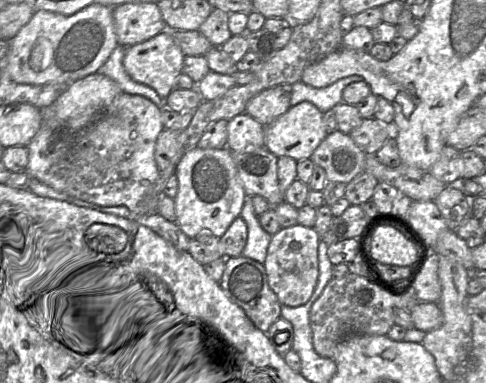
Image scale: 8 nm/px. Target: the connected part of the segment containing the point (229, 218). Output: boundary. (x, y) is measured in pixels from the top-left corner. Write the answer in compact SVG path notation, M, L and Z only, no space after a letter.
M195 147L179 160L175 176L178 180L174 198L176 224L189 238L211 235L220 238L239 217L246 194L235 173L232 152L227 148Z

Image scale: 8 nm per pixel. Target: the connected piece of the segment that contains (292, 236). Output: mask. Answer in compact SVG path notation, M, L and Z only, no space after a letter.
M298 224L289 228L281 228L271 236L263 266L268 285L281 305L298 307L310 298L317 279L319 241L320 236L313 228Z

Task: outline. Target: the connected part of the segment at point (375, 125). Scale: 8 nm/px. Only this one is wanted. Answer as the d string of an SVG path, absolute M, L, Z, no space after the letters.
M373 117L363 119L349 135L364 153L375 155L388 139L397 137L397 127L394 120L390 124L385 124Z

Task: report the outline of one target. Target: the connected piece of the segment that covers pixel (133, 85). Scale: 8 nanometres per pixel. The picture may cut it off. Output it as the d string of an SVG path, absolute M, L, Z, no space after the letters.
M117 45L117 47L110 54L108 60L97 72L115 81L121 88L122 92L144 96L163 109L165 106L164 99L161 98L153 88L134 81L125 71L123 58L126 50L126 46Z

